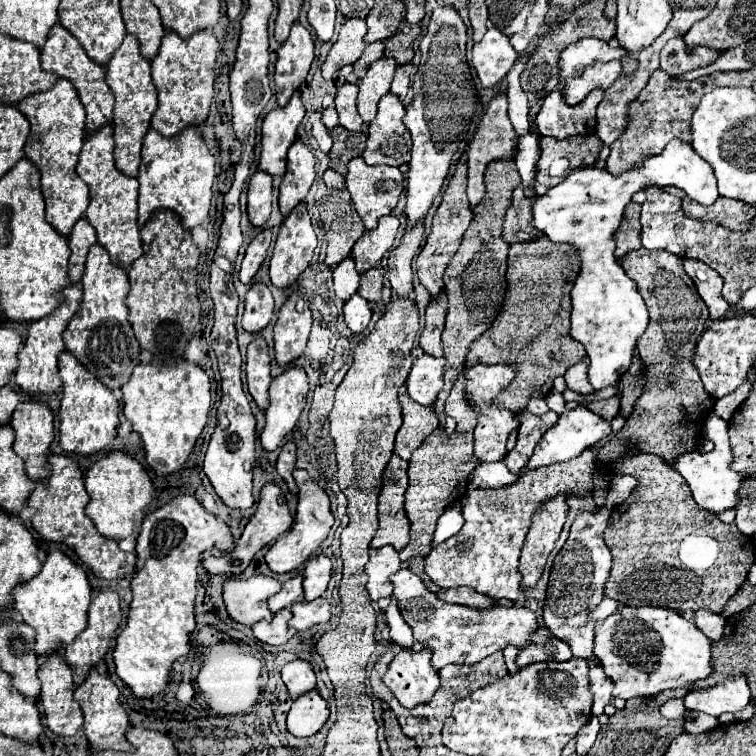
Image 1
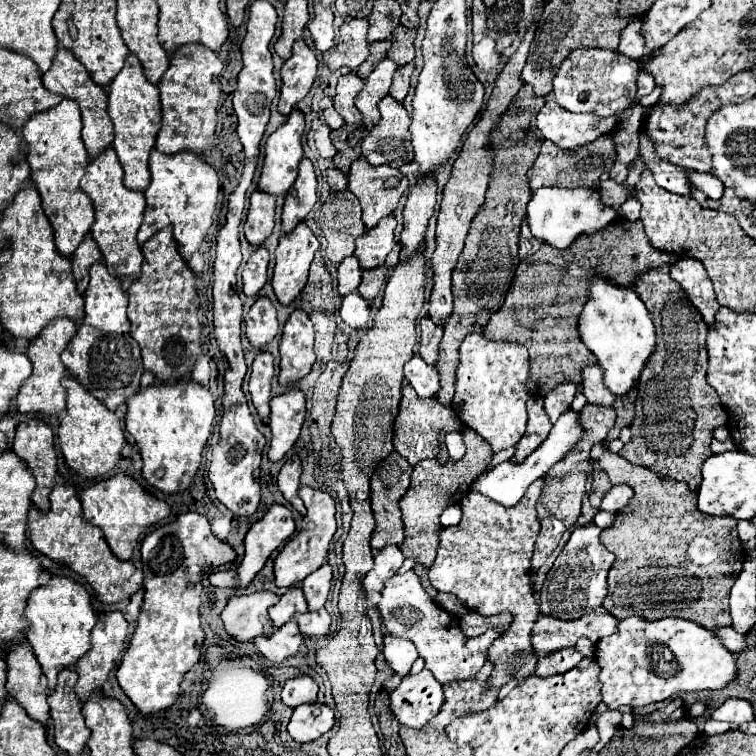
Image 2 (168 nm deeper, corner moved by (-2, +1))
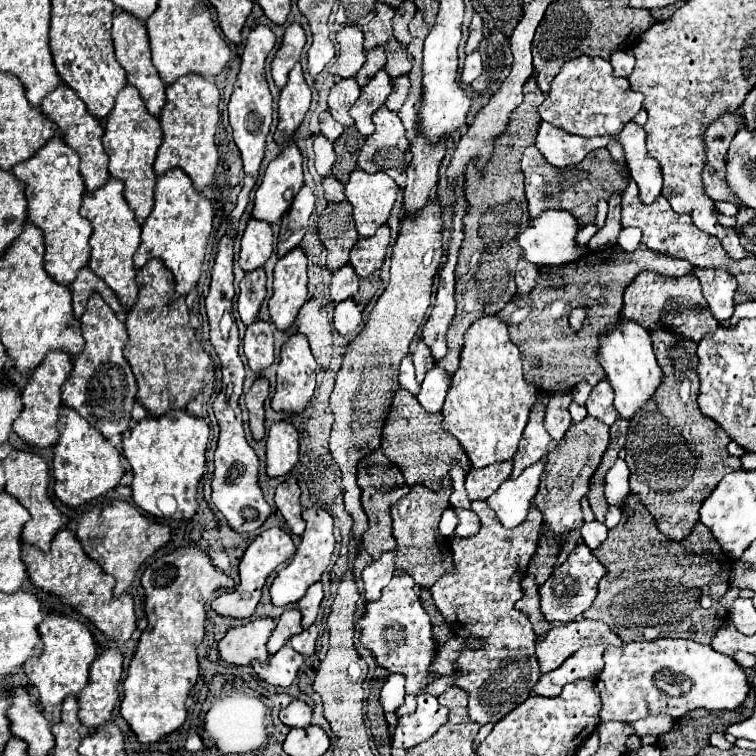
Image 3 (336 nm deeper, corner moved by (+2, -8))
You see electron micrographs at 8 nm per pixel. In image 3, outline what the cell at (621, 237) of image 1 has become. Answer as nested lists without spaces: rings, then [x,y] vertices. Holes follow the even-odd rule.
[[[615,244],[615,248],[607,248],[603,252],[589,252],[581,260],[571,262],[571,264],[563,264],[559,268],[563,268],[563,276],[567,276],[567,284],[563,288],[547,288],[543,284],[543,274],[539,274],[537,284],[531,290],[531,296],[515,294],[507,302],[507,306],[497,314],[503,322],[507,322],[509,336],[511,336],[513,344],[521,350],[525,380],[531,386],[535,386],[539,392],[549,392],[549,394],[571,392],[571,388],[575,388],[579,382],[587,382],[587,384],[595,386],[599,380],[605,378],[603,368],[597,366],[597,354],[595,352],[597,352],[599,344],[593,340],[619,320],[619,312],[621,312],[621,304],[623,304],[623,292],[639,272],[649,270],[649,272],[677,278],[677,276],[685,276],[693,270],[693,266],[687,260],[677,260],[671,256],[663,256],[659,252],[651,252],[645,244],[639,244],[639,248],[635,252],[625,252],[619,244]],[[575,308],[587,310],[587,318],[583,320],[583,328],[577,332],[569,326],[569,314]]]

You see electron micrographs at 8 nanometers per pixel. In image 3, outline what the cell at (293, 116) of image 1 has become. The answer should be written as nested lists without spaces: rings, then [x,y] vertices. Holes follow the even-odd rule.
[[[289,142],[265,168],[263,180],[255,192],[253,218],[265,220],[269,224],[279,222],[301,186],[301,152],[295,142]]]

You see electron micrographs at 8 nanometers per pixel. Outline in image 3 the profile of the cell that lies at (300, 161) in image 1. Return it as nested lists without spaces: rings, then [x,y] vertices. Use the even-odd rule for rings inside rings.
[[[305,184],[297,196],[293,198],[293,204],[289,212],[281,220],[281,232],[277,242],[277,254],[285,256],[289,250],[301,244],[305,232],[307,232],[307,220],[315,208],[315,196],[311,188]]]

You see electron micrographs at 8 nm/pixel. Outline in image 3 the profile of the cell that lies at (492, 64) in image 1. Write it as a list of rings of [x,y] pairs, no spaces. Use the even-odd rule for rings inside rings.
[[[475,50],[475,52],[467,54],[467,58],[465,58],[465,66],[463,66],[461,82],[471,84],[481,72],[483,72],[483,60],[481,60],[481,54]]]

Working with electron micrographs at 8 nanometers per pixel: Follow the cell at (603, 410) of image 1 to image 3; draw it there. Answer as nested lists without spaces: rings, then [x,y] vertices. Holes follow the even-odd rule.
[[[587,416],[579,424],[571,424],[561,442],[547,454],[547,466],[541,474],[539,492],[535,494],[535,506],[543,514],[543,530],[551,530],[555,540],[565,540],[571,530],[581,526],[581,498],[589,490],[589,480],[597,470],[601,456],[609,444],[609,426],[597,418]]]

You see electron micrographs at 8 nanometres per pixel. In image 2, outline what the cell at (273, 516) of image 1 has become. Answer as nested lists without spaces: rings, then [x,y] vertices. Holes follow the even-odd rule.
[[[275,503],[267,515],[263,519],[259,519],[257,523],[253,523],[253,527],[249,529],[247,537],[245,537],[245,557],[241,561],[241,565],[237,567],[237,581],[233,581],[233,573],[213,573],[209,575],[209,581],[211,585],[219,587],[219,589],[229,589],[229,587],[235,587],[235,589],[245,589],[251,585],[253,577],[263,569],[263,565],[267,563],[269,555],[279,547],[283,545],[285,541],[289,541],[295,533],[295,523],[293,523],[293,517],[291,517],[291,511],[279,503]]]

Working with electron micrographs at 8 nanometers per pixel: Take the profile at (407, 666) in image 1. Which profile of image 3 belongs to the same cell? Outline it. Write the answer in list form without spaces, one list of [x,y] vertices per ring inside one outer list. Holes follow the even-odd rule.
[[[417,694],[417,710],[413,714],[405,714],[397,718],[393,726],[393,746],[395,748],[411,748],[427,738],[431,738],[441,724],[447,722],[449,710],[437,702],[431,694]]]

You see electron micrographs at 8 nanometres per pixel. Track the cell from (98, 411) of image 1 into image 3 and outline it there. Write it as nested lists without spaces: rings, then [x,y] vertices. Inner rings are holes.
[[[59,408],[59,440],[55,444],[53,456],[53,476],[55,476],[55,494],[57,498],[73,508],[81,508],[89,504],[89,500],[103,496],[111,488],[115,488],[123,476],[121,468],[121,452],[109,442],[103,440],[101,432],[87,424],[83,416],[75,414],[73,408]]]

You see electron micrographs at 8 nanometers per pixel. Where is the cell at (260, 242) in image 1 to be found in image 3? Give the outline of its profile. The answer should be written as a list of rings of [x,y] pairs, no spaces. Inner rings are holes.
[[[257,268],[255,272],[247,272],[239,282],[239,298],[237,312],[245,324],[255,322],[259,306],[265,298],[265,270]]]

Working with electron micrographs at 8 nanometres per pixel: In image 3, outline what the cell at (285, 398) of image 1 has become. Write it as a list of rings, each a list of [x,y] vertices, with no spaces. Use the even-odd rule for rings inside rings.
[[[273,422],[267,432],[267,474],[283,476],[289,474],[299,458],[299,432],[287,422]]]

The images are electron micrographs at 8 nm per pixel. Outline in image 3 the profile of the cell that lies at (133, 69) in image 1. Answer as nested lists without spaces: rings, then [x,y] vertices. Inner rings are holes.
[[[127,84],[115,98],[115,108],[105,118],[105,136],[103,146],[109,156],[109,174],[123,180],[125,200],[133,208],[137,222],[145,222],[145,216],[153,208],[153,190],[155,190],[155,172],[153,162],[157,148],[161,146],[163,134],[157,116],[151,116],[139,96],[139,90]]]

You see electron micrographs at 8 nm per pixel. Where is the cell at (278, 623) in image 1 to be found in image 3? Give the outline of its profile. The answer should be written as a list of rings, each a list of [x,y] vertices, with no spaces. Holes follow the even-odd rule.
[[[285,644],[277,654],[273,654],[267,662],[269,664],[259,664],[255,660],[253,670],[259,674],[261,680],[273,684],[273,686],[289,686],[295,676],[297,676],[297,670],[301,668],[305,656],[299,656],[299,652],[295,652],[289,644]]]

